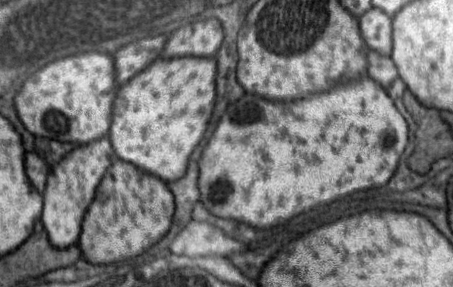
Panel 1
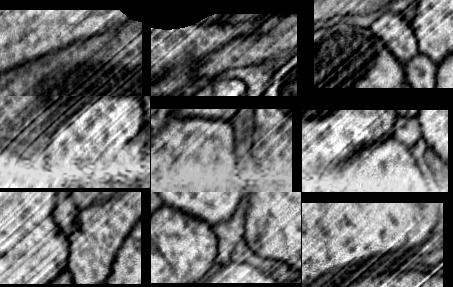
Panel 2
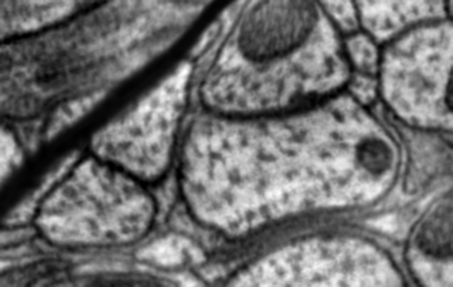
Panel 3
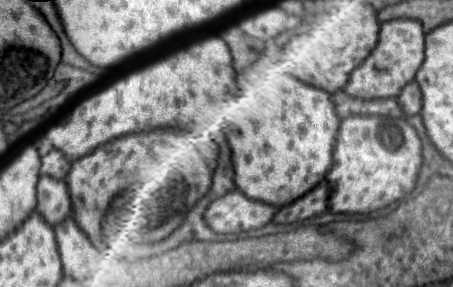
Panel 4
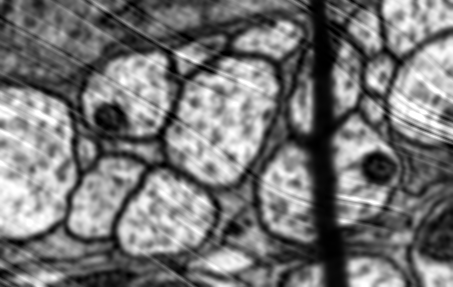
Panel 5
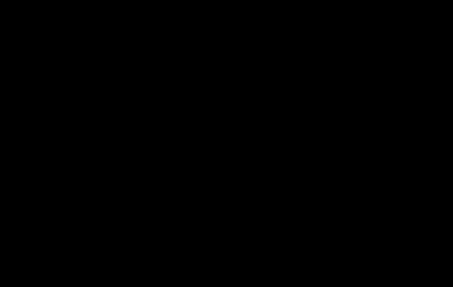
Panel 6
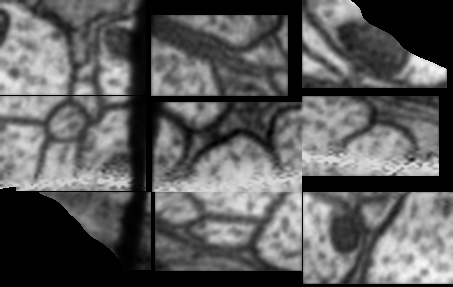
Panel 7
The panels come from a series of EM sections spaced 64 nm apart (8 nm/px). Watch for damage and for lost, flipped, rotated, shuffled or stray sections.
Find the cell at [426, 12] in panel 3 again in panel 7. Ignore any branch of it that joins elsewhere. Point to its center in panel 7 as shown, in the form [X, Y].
[1, 150]

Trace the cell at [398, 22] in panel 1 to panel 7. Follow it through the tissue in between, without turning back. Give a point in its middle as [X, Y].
[10, 56]

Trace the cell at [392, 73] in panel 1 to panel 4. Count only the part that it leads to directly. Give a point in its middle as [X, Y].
[53, 164]

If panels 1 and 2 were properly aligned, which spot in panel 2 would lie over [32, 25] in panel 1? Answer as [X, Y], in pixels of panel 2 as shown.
[57, 83]

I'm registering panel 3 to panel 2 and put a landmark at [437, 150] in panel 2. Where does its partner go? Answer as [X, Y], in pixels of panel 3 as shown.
[398, 112]

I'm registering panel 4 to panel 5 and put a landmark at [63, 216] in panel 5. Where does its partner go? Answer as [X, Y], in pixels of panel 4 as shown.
[428, 41]

